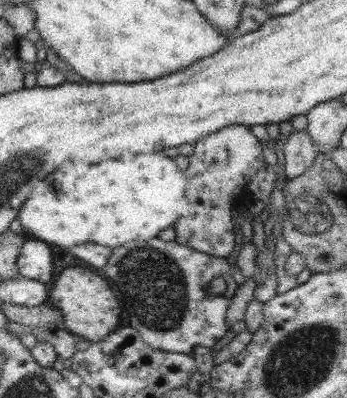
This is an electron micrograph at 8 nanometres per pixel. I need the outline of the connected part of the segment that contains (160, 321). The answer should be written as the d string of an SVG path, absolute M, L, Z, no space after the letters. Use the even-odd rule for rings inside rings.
M150 239L142 245L136 245L136 241L124 243L124 247L118 247L112 253L102 271L107 281L110 281L115 297L122 301L122 307L130 319L130 327L140 333L150 348L192 356L196 346L212 348L230 330L226 321L228 308L225 304L234 298L237 286L226 258L205 255L175 241ZM219 277L226 282L226 291L222 295L212 294L210 282Z

